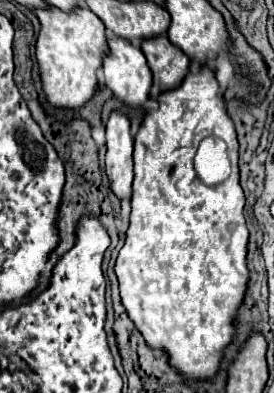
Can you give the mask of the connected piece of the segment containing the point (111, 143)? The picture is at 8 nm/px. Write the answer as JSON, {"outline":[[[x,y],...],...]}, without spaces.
{"outline":[[[112,110],[106,124],[106,174],[110,188],[118,198],[130,198],[130,186],[134,178],[132,162],[132,134],[130,120],[124,112]]]}

